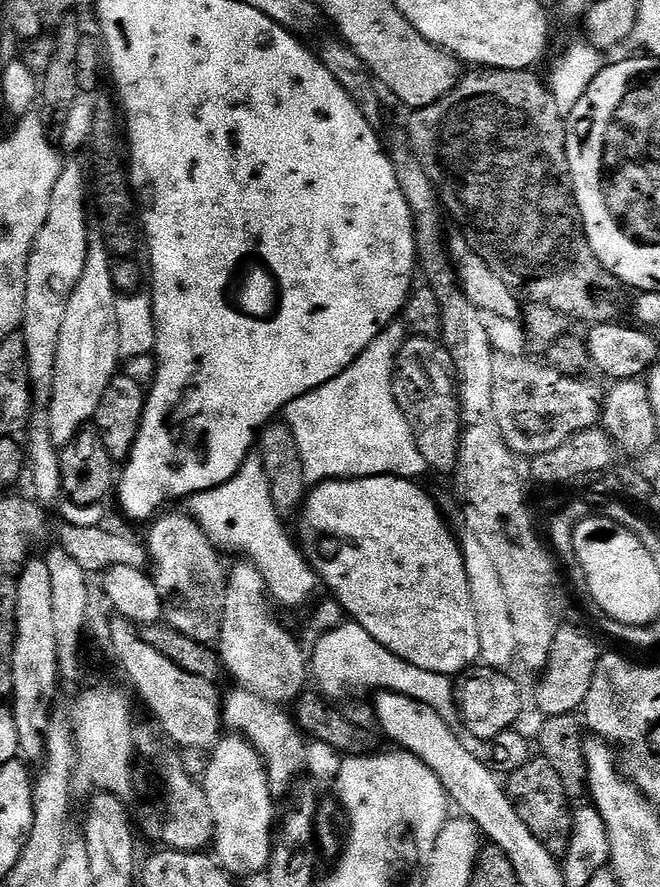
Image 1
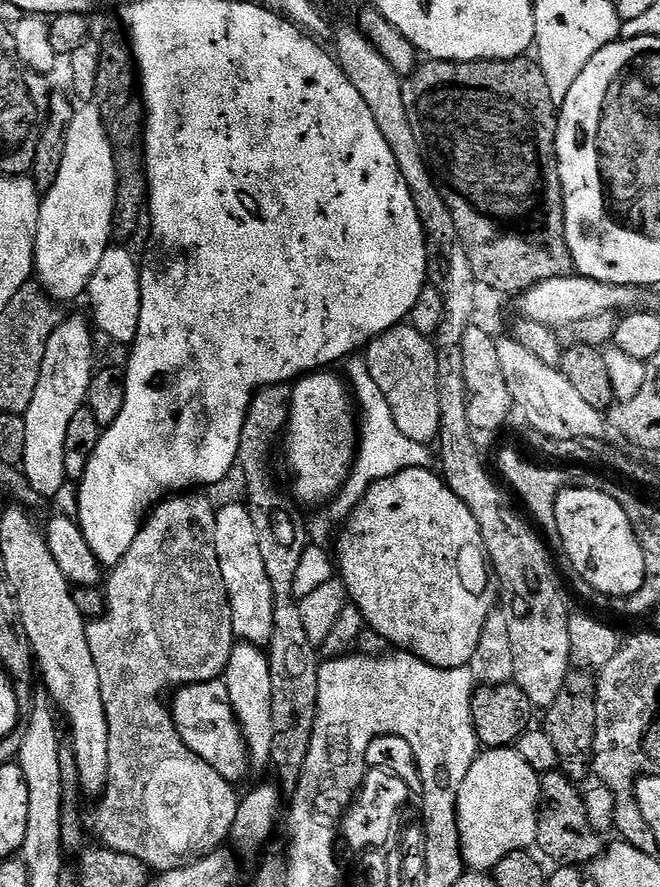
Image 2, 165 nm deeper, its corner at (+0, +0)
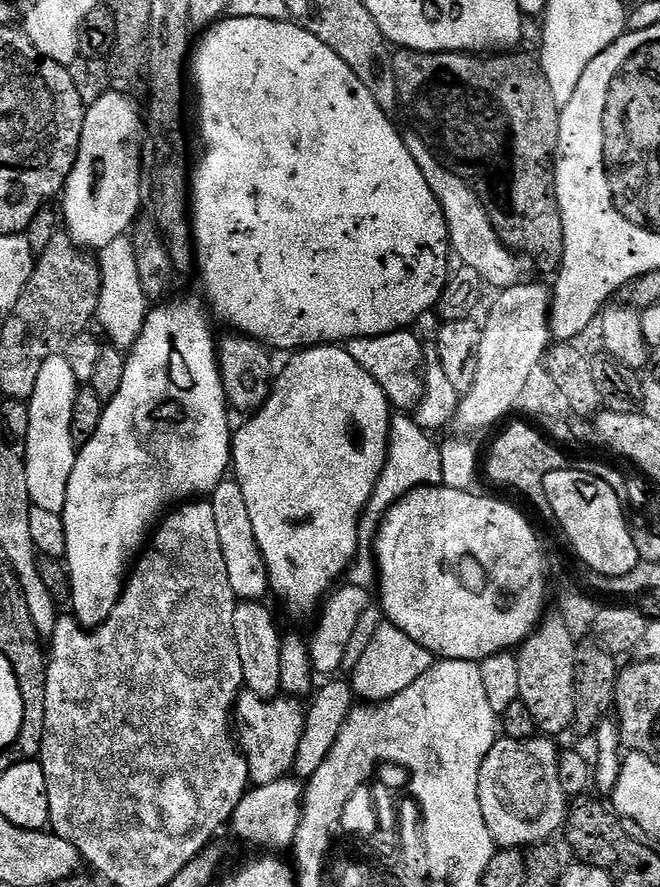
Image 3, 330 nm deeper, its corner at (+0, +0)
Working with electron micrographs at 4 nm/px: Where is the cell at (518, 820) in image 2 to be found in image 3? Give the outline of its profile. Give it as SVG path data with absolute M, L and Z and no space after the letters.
M548 738L531 740L497 739L495 746L486 754L482 762L482 770L478 774L478 802L482 806L482 818L486 818L486 826L493 840L501 849L527 849L534 844L551 841L556 831L566 824L566 795L559 778L559 762L561 753Z

